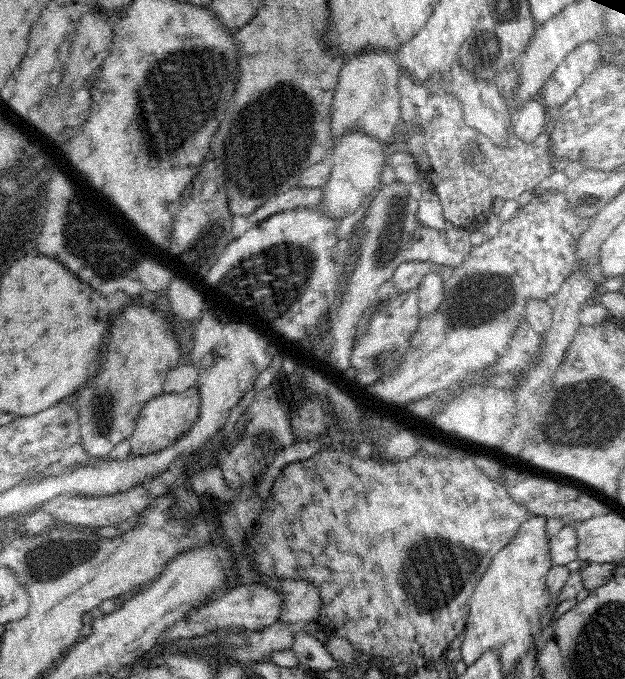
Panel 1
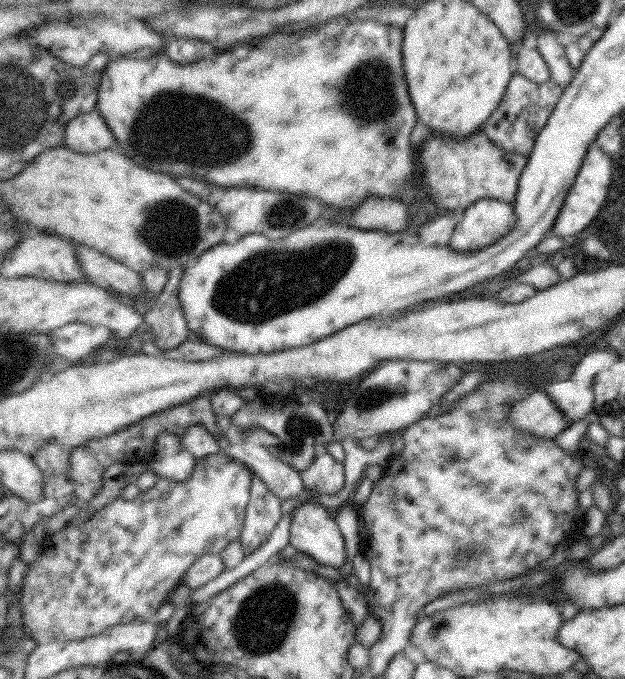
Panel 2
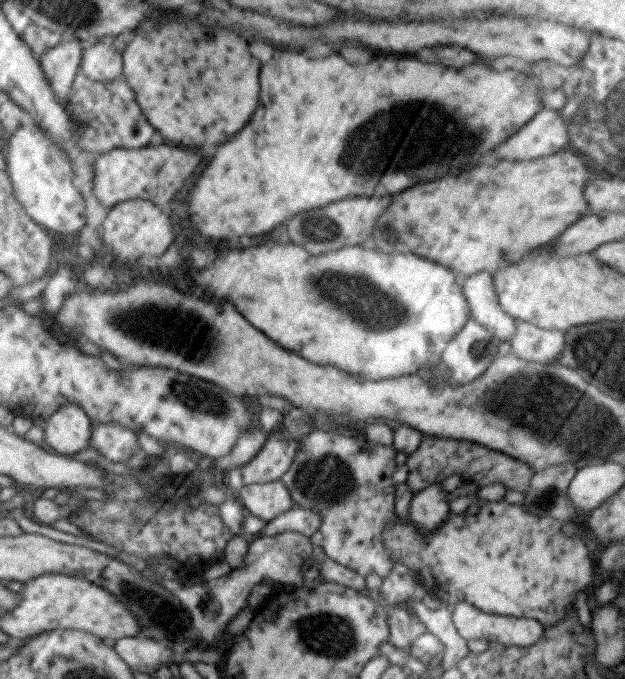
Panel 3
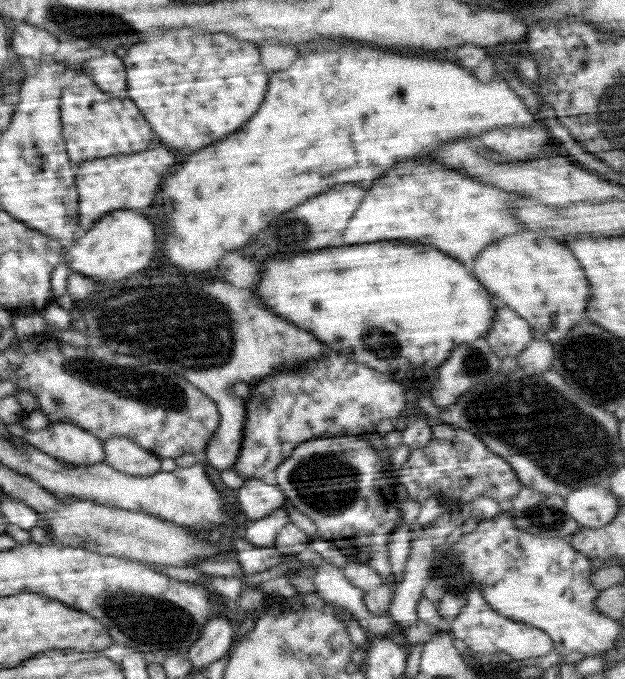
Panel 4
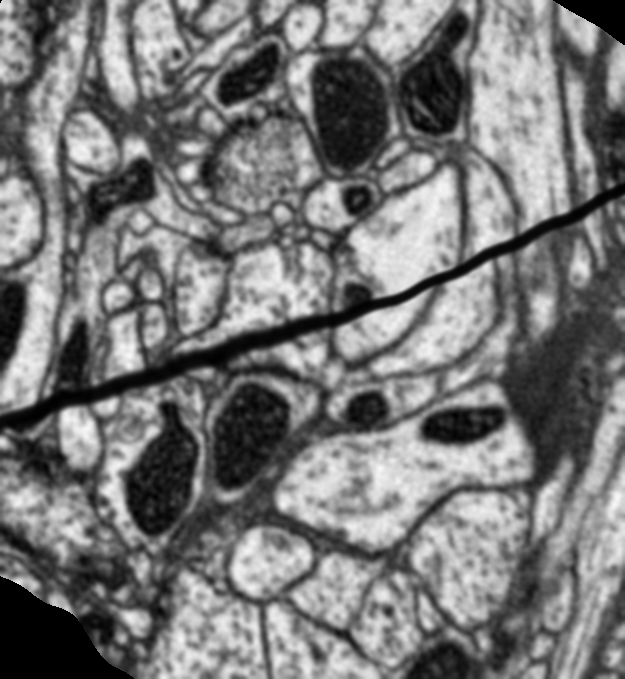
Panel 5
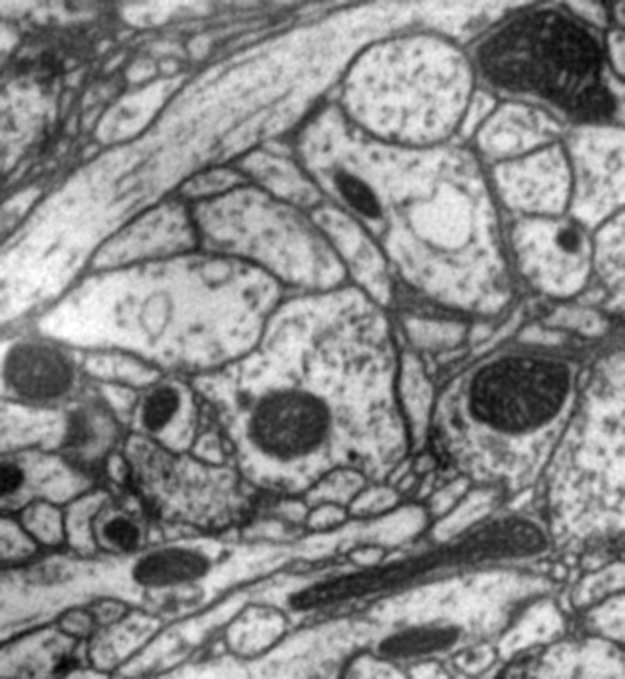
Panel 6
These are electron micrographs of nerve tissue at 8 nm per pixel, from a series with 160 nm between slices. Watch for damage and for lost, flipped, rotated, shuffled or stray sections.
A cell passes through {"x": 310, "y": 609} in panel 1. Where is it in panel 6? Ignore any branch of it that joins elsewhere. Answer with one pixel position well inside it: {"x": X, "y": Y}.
{"x": 442, "y": 501}

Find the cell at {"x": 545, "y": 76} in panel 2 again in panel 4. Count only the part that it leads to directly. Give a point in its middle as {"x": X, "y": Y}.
{"x": 107, "y": 71}

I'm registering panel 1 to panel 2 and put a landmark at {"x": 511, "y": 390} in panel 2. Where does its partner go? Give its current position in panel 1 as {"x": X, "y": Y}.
{"x": 310, "y": 520}

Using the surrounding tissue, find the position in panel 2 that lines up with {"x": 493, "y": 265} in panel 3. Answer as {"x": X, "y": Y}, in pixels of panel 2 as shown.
{"x": 137, "y": 265}

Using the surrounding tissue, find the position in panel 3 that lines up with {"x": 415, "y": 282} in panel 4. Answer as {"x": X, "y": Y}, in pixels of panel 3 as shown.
{"x": 414, "y": 292}

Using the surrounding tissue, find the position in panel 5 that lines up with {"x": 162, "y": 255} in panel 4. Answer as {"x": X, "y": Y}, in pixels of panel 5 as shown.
{"x": 302, "y": 498}

